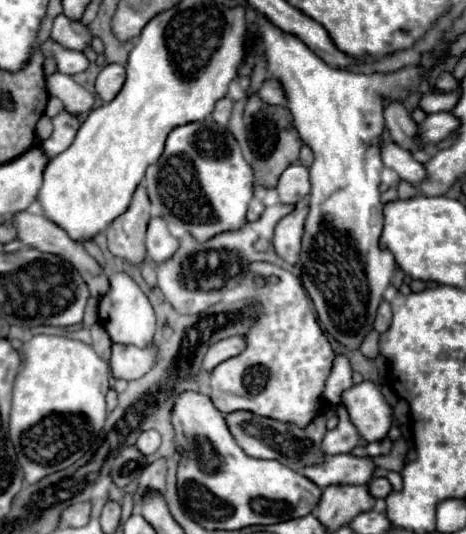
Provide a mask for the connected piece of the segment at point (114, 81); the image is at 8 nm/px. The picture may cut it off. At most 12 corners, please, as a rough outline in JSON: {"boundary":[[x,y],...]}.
{"boundary":[[109,64],[97,76],[95,90],[111,102],[125,82],[125,66]]}

